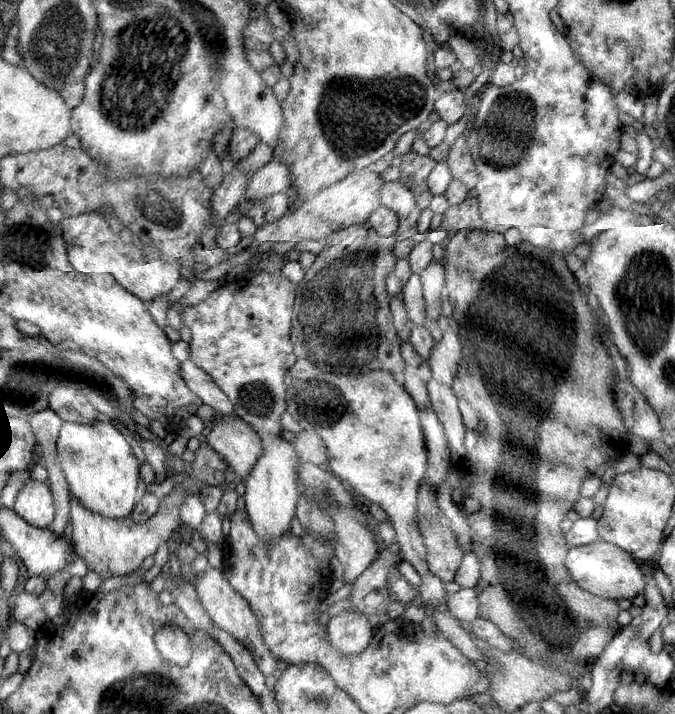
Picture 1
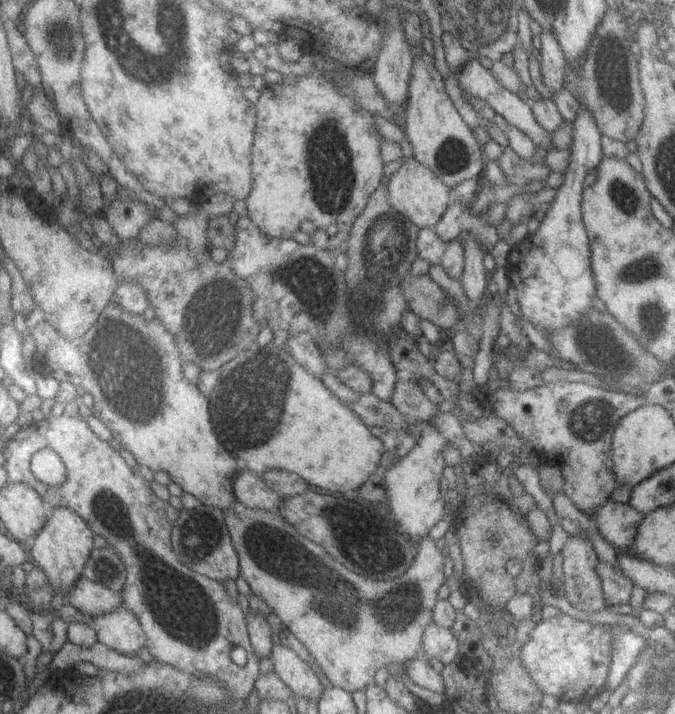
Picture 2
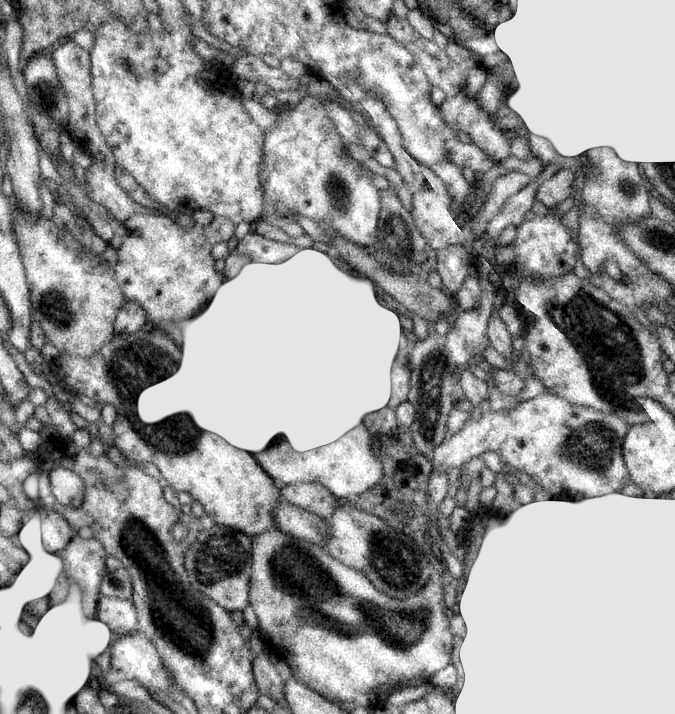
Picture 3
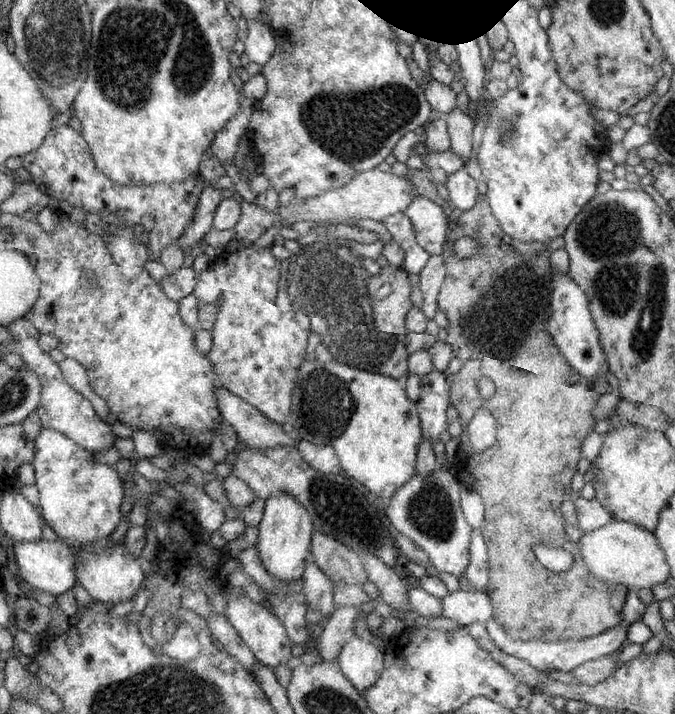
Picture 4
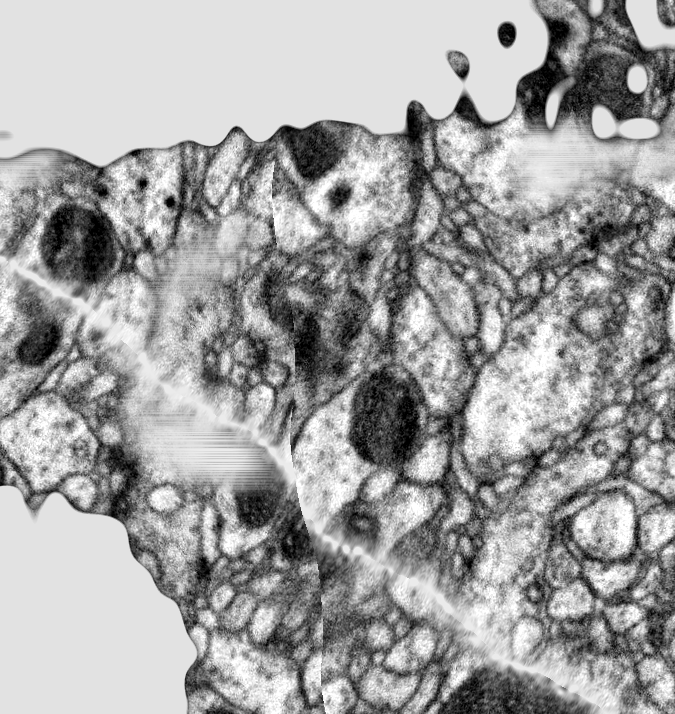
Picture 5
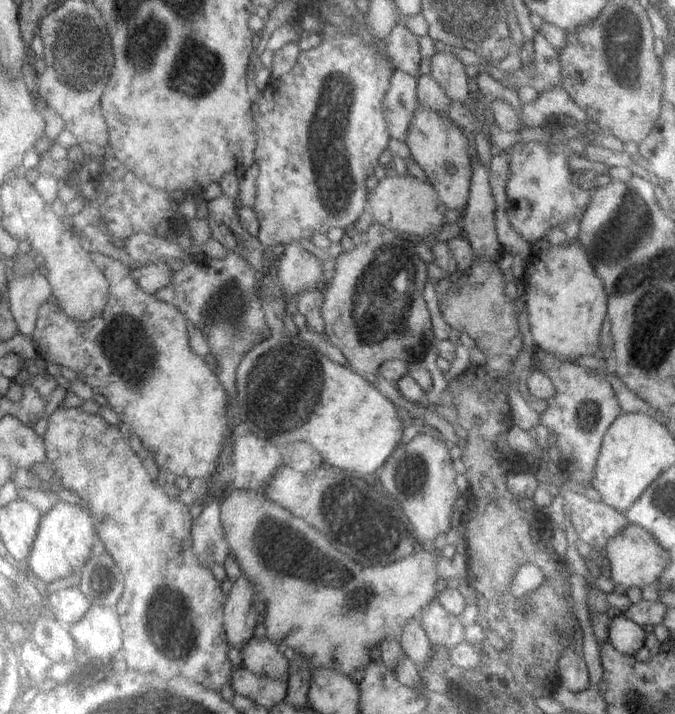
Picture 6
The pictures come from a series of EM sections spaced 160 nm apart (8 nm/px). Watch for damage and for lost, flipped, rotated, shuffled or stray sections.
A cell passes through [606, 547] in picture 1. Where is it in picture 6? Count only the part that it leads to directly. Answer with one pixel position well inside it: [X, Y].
[635, 558]

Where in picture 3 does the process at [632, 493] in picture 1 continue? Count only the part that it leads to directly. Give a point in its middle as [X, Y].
[661, 457]

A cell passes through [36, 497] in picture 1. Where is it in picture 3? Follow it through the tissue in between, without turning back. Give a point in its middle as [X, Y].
[46, 531]

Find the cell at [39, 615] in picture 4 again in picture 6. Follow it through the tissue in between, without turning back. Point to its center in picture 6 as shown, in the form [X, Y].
[54, 640]

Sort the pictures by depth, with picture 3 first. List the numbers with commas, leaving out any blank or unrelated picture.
3, 2, 6, 5, 4, 1

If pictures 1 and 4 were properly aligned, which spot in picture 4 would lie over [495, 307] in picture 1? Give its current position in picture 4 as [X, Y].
[487, 304]

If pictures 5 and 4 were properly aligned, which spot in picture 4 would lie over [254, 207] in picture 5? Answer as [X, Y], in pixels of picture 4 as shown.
[412, 209]

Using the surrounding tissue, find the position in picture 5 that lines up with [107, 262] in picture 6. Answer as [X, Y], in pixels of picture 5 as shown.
[575, 291]

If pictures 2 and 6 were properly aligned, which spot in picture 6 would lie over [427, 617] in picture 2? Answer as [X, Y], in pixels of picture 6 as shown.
[435, 608]

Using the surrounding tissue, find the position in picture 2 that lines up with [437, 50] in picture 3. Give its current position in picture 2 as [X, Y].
[455, 52]

